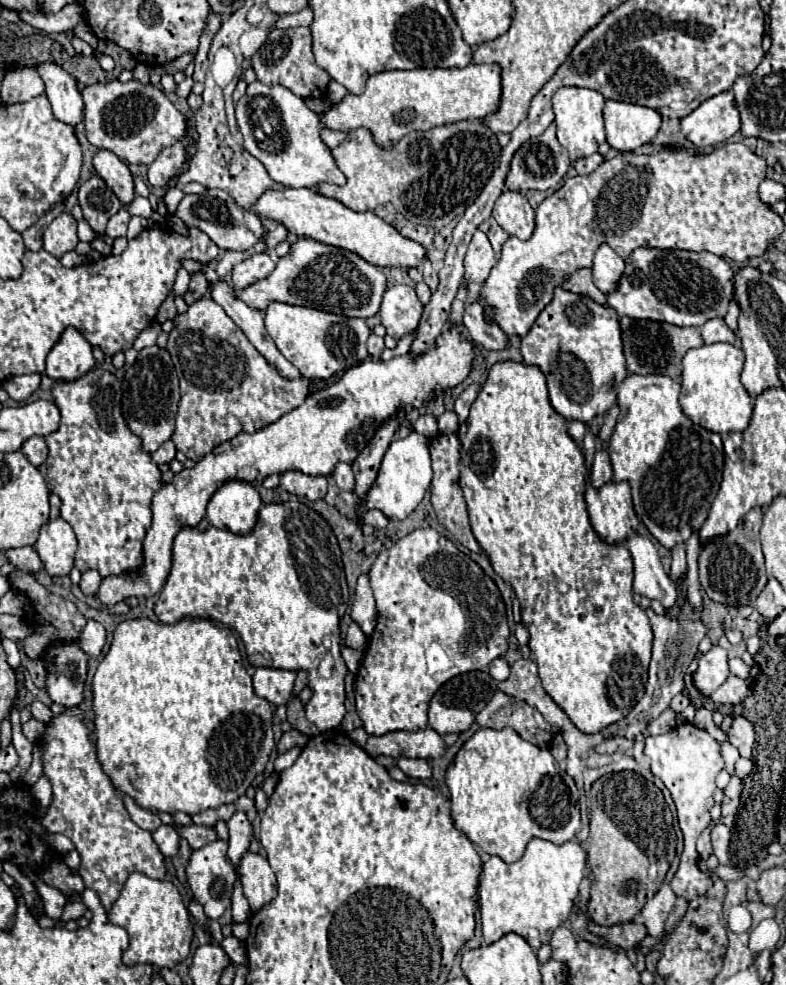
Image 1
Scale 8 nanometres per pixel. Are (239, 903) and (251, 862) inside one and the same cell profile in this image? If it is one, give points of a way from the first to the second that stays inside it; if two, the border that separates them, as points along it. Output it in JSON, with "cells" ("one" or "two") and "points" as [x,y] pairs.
{"cells":"two","points":[[237,873],[240,874],[242,890],[244,891],[245,897],[248,899],[250,910]]}

